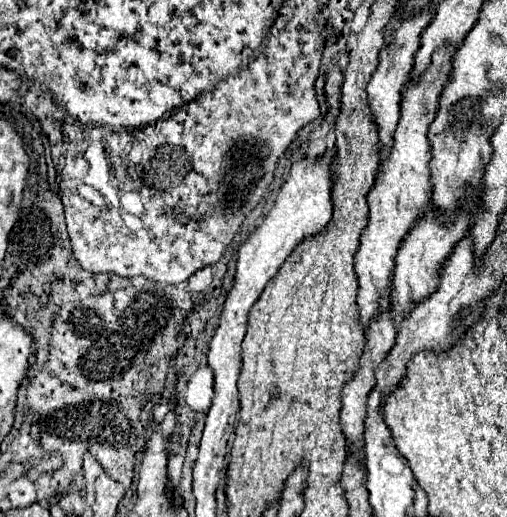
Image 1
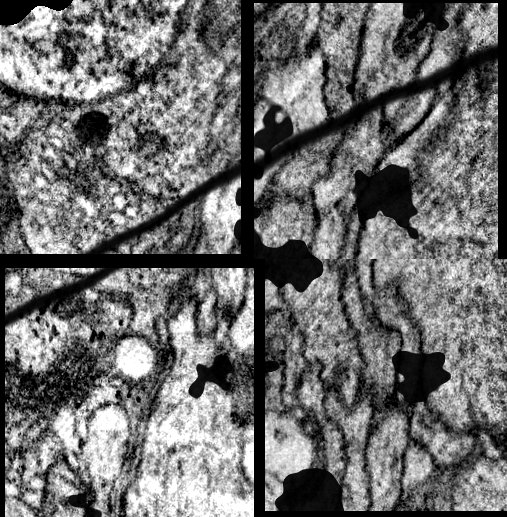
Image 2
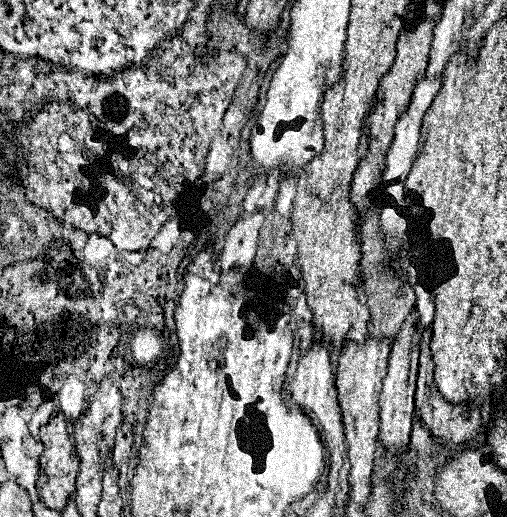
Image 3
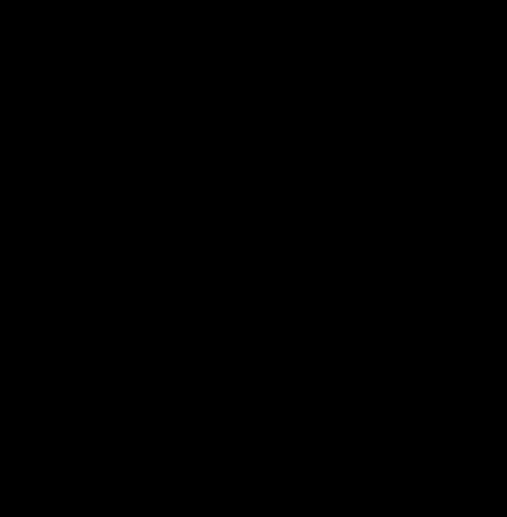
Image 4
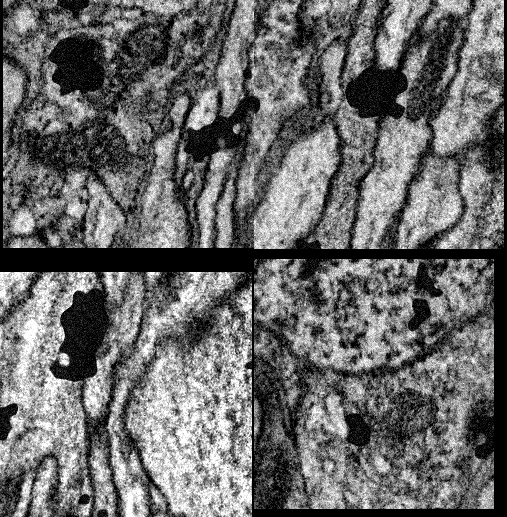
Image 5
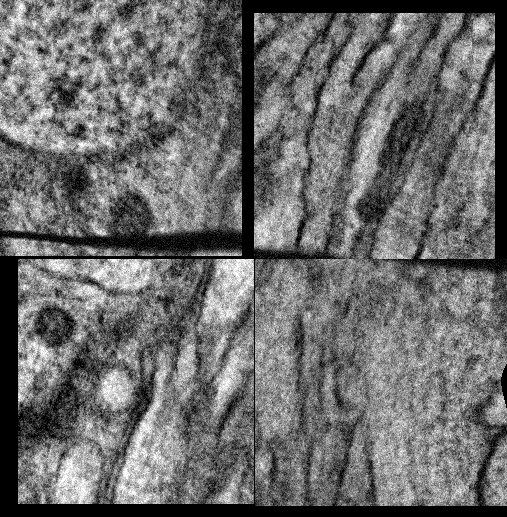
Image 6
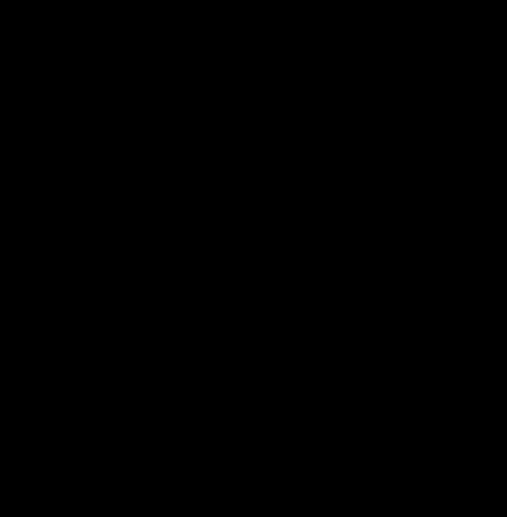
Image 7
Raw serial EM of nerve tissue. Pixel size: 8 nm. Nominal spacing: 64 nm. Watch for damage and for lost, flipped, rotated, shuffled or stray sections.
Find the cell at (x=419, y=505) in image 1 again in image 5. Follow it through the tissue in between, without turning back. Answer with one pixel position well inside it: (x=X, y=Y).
(x=160, y=504)

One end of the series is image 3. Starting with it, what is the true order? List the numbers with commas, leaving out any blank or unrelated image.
3, 2, 6, 5, 1

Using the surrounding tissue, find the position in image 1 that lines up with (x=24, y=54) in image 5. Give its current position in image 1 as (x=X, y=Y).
(x=21, y=323)

